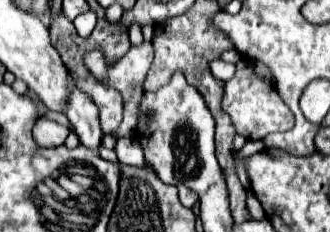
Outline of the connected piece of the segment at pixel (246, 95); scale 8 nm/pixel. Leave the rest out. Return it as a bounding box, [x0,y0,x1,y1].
[223,60,293,140]

